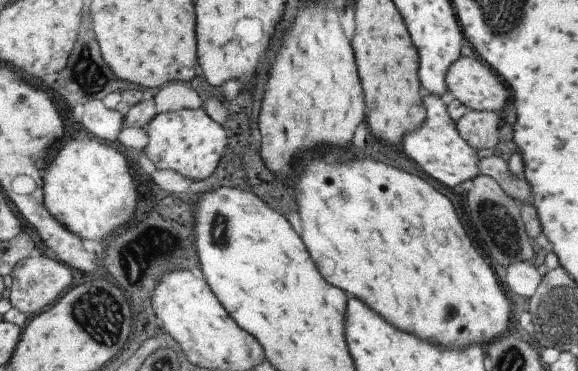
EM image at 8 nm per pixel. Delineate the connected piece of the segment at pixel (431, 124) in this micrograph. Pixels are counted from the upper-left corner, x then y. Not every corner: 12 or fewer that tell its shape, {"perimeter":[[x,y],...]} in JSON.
{"perimeter":[[424,92],[426,119],[402,151],[435,182],[453,188],[479,174],[476,150]]}

